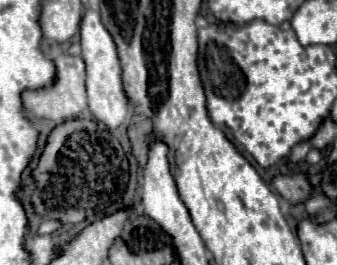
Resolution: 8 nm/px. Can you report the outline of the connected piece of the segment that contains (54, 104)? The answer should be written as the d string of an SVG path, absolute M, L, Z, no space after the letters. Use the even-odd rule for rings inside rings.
M60 55L60 57L54 59L54 67L56 67L56 81L48 87L42 87L42 89L36 89L36 91L30 91L30 89L22 91L22 107L32 117L62 123L66 119L74 119L82 109L86 109L84 61L82 61L82 57Z

